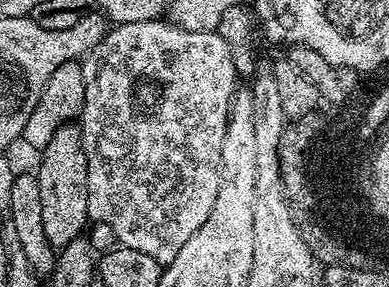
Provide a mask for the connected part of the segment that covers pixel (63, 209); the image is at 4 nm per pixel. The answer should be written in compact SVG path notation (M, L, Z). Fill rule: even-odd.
M74 123L61 126L48 144L42 147L40 154L41 162L35 173L39 180L39 200L43 205L43 228L48 242L54 249L60 250L82 235L90 219L87 208L89 157L81 128Z

